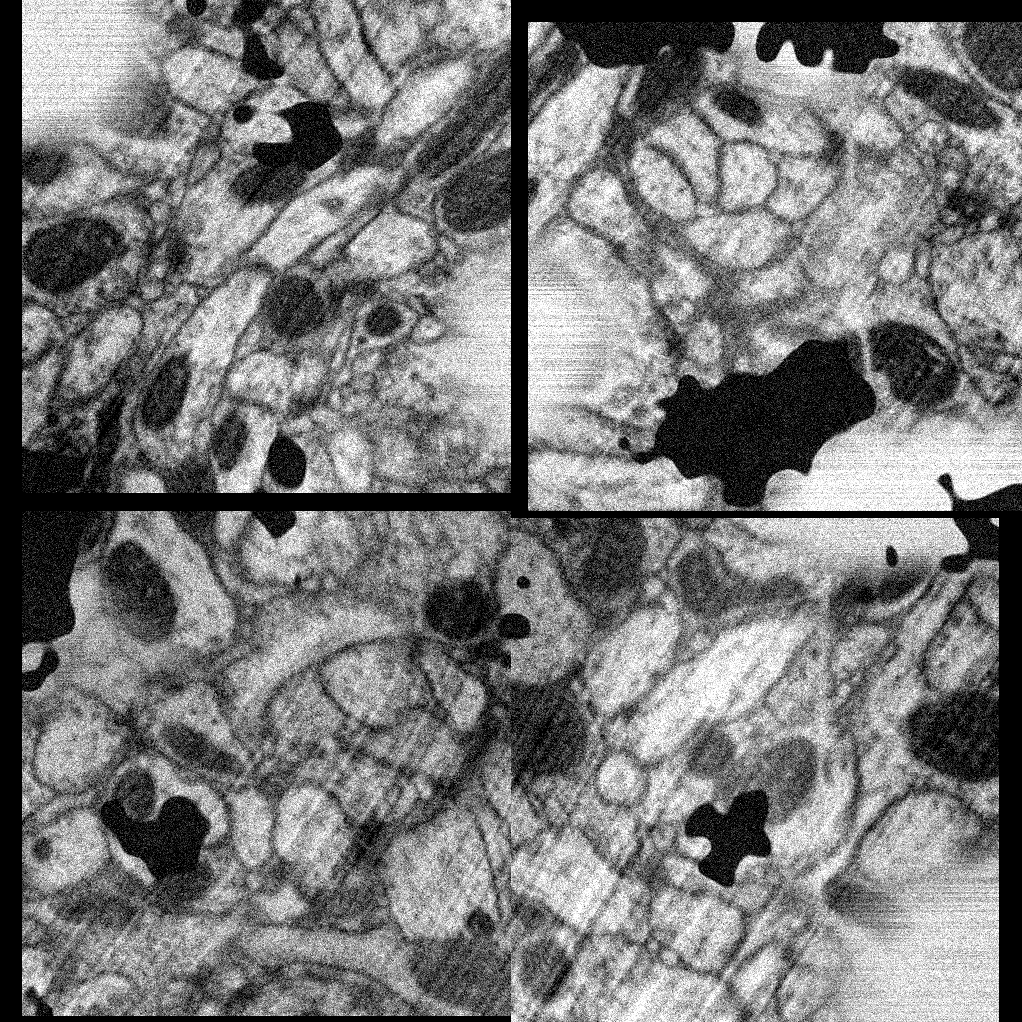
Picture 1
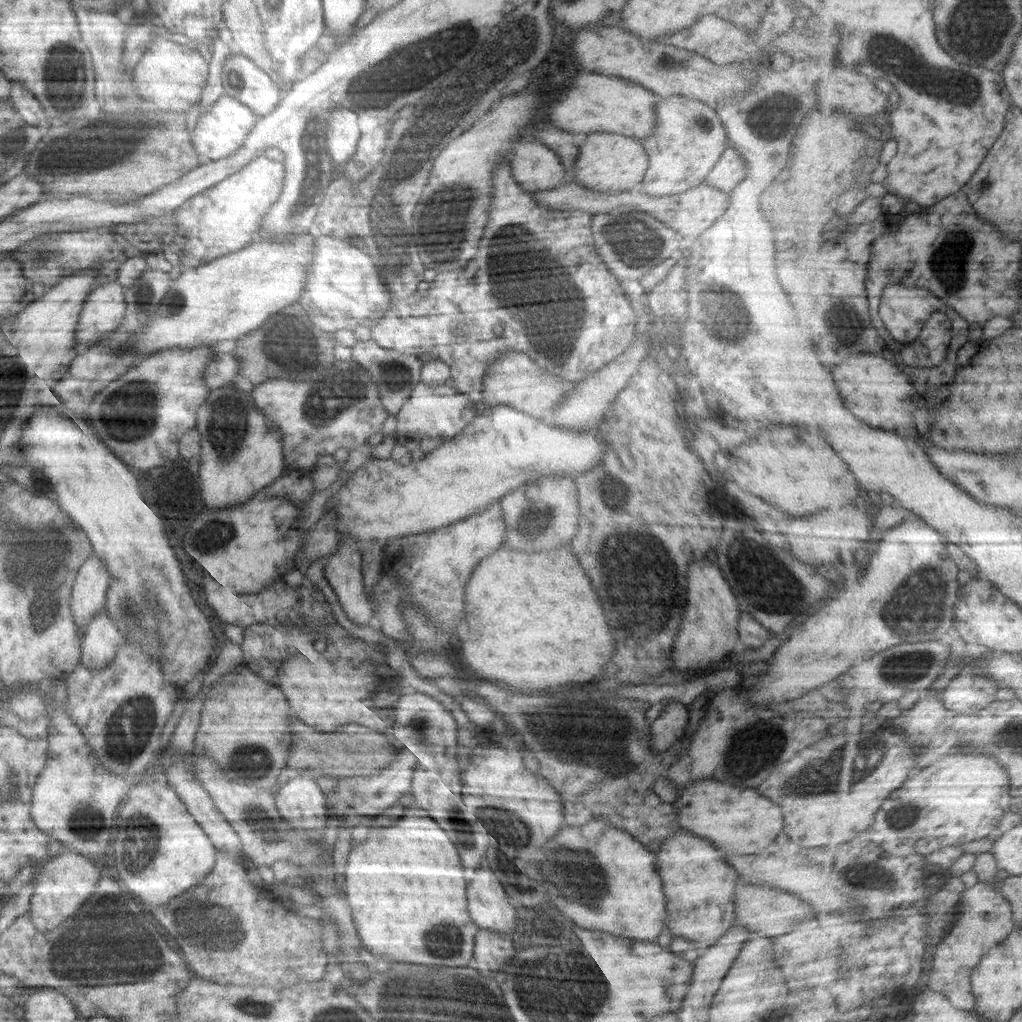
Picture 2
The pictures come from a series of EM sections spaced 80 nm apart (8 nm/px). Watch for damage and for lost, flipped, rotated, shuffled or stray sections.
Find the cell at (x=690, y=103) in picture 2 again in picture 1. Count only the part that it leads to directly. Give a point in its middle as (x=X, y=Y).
(x=746, y=175)

